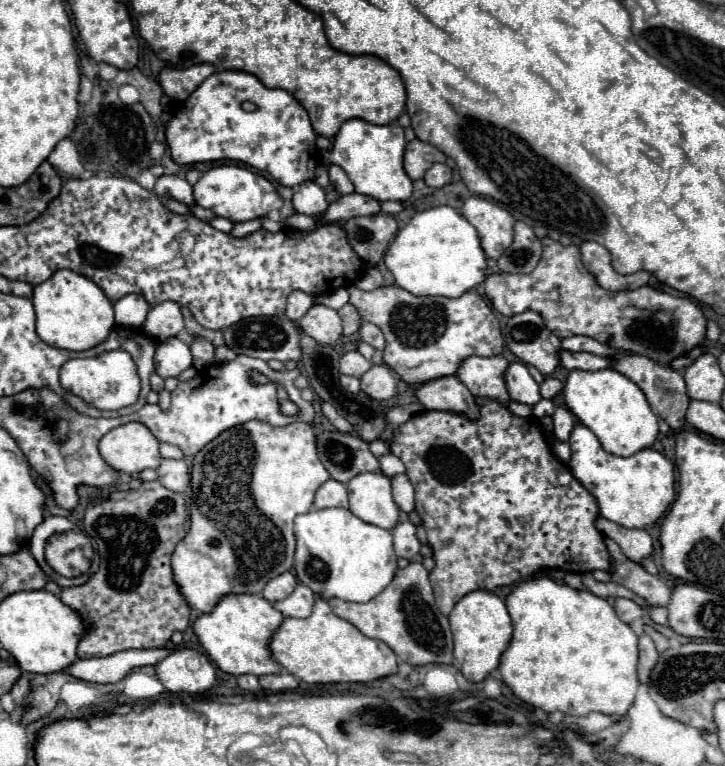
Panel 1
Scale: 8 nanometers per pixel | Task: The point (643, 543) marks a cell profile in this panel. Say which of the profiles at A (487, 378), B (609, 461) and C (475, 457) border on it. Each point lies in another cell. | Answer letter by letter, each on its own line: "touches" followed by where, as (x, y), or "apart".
A: apart
B: touches (621, 524)
C: touches (598, 528)

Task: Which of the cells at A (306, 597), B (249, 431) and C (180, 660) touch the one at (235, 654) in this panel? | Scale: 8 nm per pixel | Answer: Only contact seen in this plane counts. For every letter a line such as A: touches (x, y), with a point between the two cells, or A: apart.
A: touches (278, 610)
B: touches (228, 594)
C: touches (209, 658)

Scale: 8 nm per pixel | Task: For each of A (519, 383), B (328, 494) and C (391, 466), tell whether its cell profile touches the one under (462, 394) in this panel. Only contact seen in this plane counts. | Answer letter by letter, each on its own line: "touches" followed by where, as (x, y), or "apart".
A: apart
B: apart
C: apart

